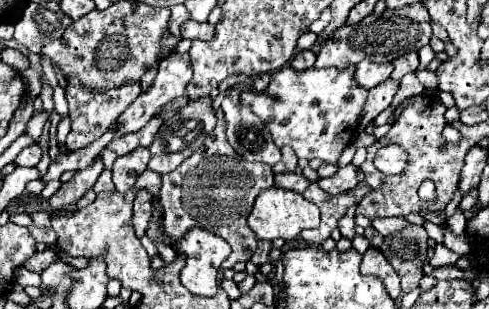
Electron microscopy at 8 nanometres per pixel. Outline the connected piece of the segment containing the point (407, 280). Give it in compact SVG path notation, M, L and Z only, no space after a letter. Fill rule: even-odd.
M407 226L405 230L387 236L381 244L381 252L401 276L403 292L411 292L419 286L423 278L423 262L427 260L427 232L423 226Z

